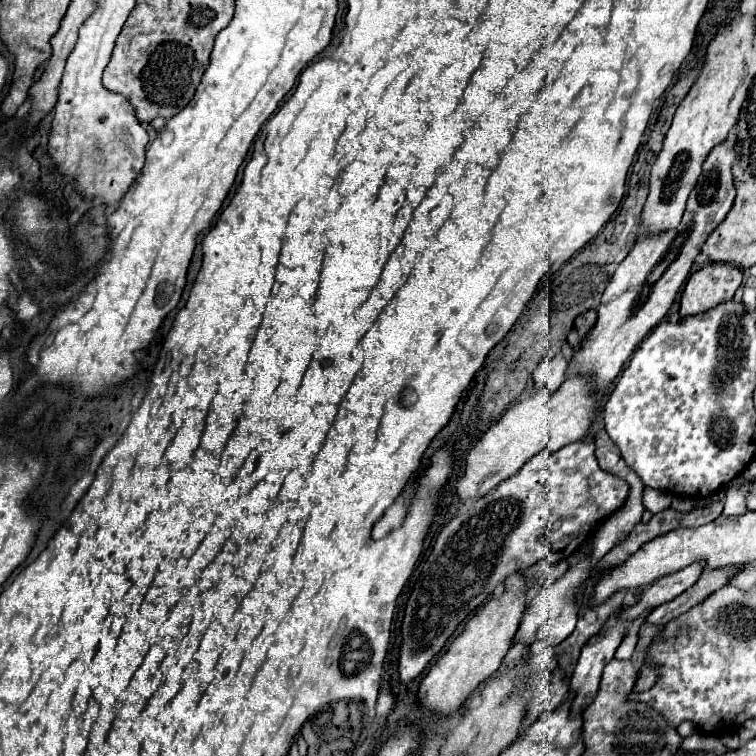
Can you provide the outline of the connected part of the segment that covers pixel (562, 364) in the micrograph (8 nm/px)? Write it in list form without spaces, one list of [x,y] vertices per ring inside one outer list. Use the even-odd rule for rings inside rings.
[[[561,354],[556,358],[544,358],[532,375],[535,386],[538,390],[546,388],[555,392],[566,380],[567,366],[568,362]]]

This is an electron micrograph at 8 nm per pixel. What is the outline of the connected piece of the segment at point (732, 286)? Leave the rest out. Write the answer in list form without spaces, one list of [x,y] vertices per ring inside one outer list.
[[[708,264],[706,268],[702,268],[690,276],[690,280],[682,292],[682,298],[680,298],[680,318],[688,318],[698,312],[702,314],[722,302],[732,300],[734,292],[738,290],[740,284],[742,284],[742,272],[738,268],[728,266],[728,264]]]

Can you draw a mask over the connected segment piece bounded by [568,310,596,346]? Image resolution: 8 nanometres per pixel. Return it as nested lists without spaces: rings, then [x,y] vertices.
[[[590,310],[588,314],[582,314],[580,318],[576,318],[574,330],[568,336],[568,344],[578,346],[578,342],[582,342],[582,338],[586,338],[586,334],[590,332],[590,326],[594,326],[594,318],[596,318],[594,310]]]

